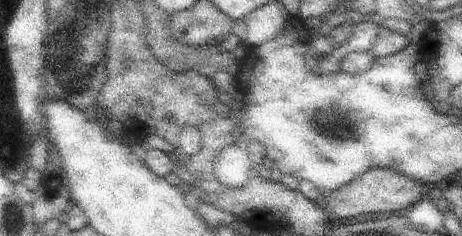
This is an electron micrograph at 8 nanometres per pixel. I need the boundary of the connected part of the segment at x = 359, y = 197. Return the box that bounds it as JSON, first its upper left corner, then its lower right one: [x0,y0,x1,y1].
[321,168,425,220]

